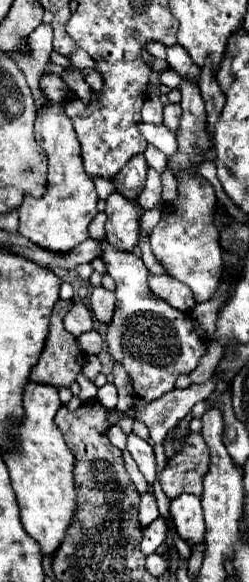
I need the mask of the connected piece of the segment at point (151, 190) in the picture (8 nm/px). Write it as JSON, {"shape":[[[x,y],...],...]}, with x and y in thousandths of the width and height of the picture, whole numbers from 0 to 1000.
{"shape":[[[622,290],[590,294],[590,311],[574,318],[574,328],[558,332],[558,349],[574,359],[606,359],[631,349],[647,349],[647,297]]]}

